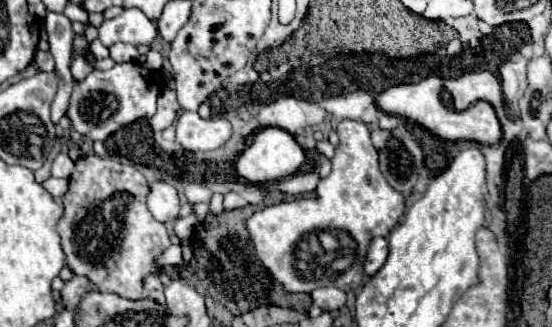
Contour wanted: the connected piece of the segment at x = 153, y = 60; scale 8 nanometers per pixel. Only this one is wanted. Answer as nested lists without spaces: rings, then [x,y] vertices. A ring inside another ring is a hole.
[[[149,50],[143,58],[141,58],[141,62],[149,68],[149,70],[159,70],[161,68],[161,62],[163,62],[163,58],[161,58],[161,54],[157,52],[157,50]]]

